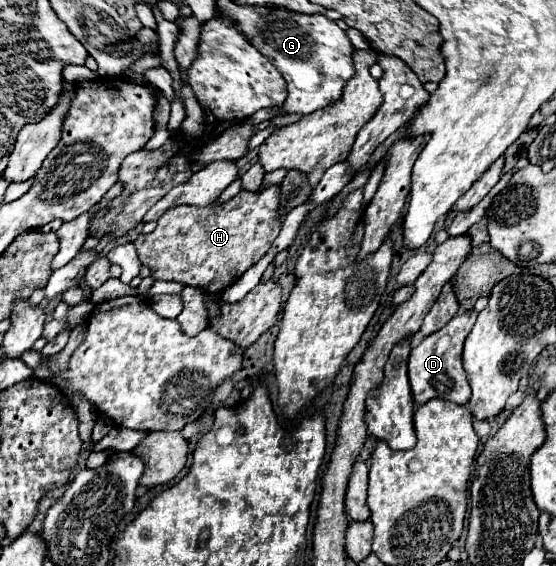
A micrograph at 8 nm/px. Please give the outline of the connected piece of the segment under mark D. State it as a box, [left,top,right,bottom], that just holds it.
[409,310,477,404]

